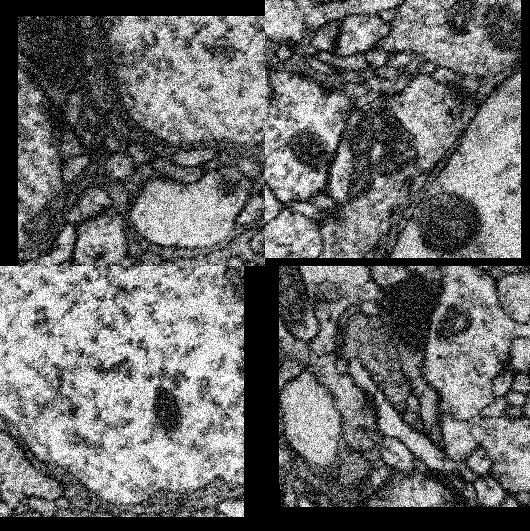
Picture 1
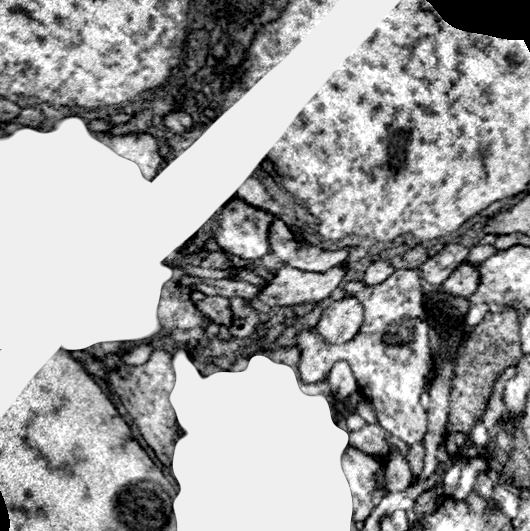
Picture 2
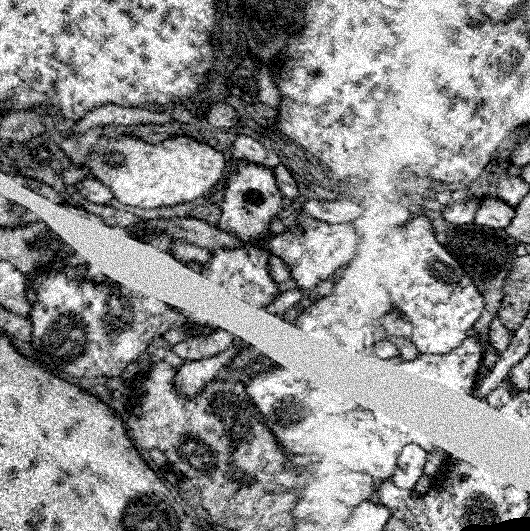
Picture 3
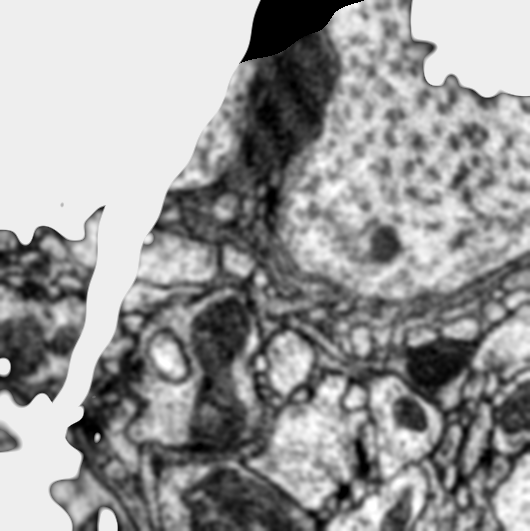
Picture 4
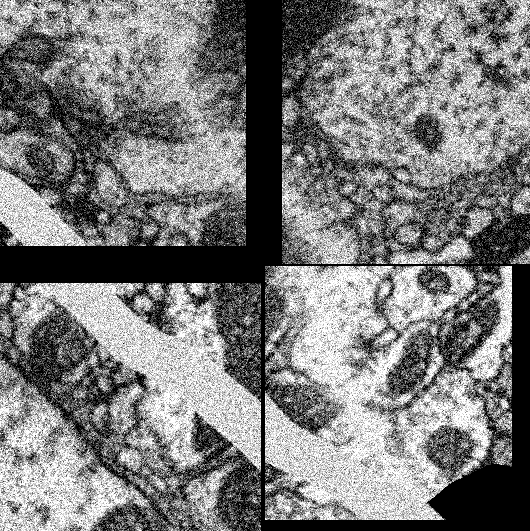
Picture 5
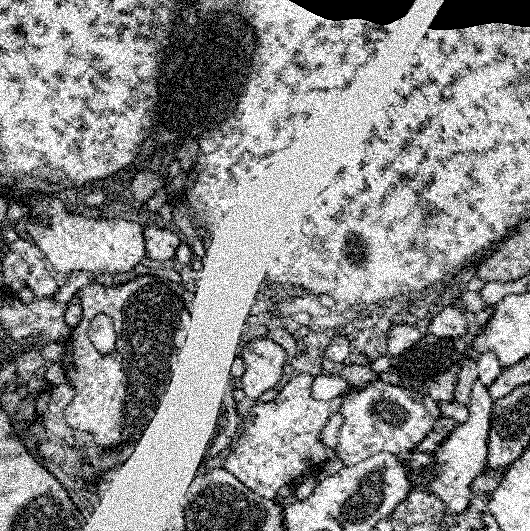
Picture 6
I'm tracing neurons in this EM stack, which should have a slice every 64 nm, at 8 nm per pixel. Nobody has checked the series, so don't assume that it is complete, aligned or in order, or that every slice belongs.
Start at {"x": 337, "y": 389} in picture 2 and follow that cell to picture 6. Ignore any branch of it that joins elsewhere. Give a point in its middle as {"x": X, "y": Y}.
{"x": 325, "y": 388}

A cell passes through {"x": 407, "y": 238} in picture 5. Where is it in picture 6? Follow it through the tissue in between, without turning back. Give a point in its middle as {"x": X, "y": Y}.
{"x": 340, "y": 348}

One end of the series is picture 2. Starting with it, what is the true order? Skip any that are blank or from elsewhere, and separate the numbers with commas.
2, 1, 3, 4, 6, 5

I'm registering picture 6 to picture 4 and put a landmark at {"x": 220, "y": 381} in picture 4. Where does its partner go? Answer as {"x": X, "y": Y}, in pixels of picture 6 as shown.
{"x": 153, "y": 360}

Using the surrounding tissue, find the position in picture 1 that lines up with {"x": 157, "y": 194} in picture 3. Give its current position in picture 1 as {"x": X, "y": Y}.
{"x": 194, "y": 237}

